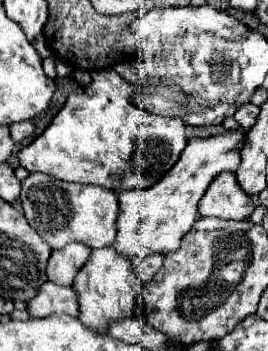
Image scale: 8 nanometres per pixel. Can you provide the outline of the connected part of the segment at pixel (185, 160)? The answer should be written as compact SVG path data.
M243 127L229 129L213 137L193 137L181 153L181 159L149 189L133 189L121 193L117 239L113 247L137 259L145 259L151 253L175 251L181 237L193 227L197 219L197 203L211 185L211 181L223 171L237 171L241 159L241 145L245 143L247 131Z

